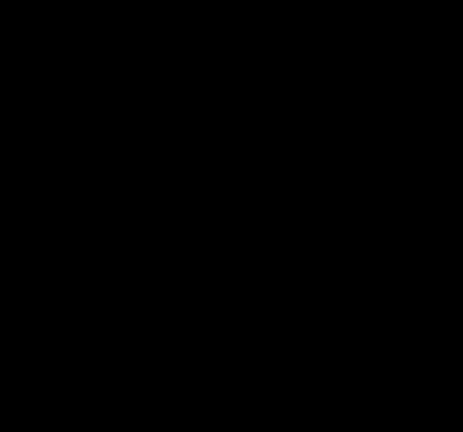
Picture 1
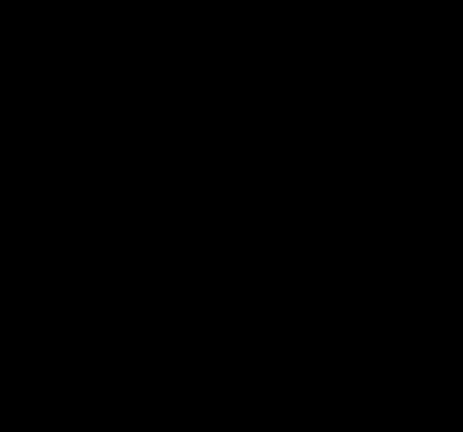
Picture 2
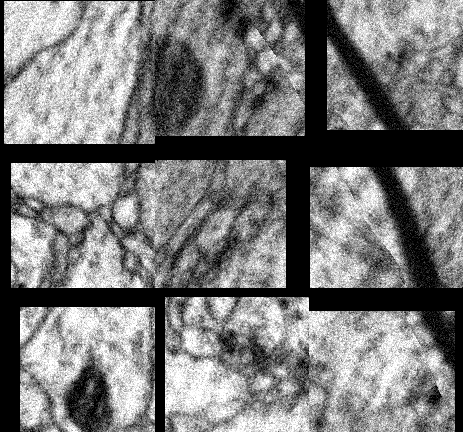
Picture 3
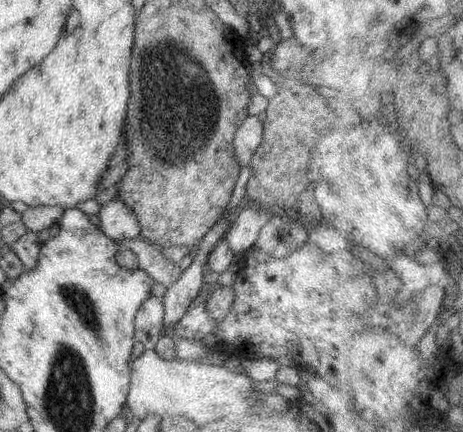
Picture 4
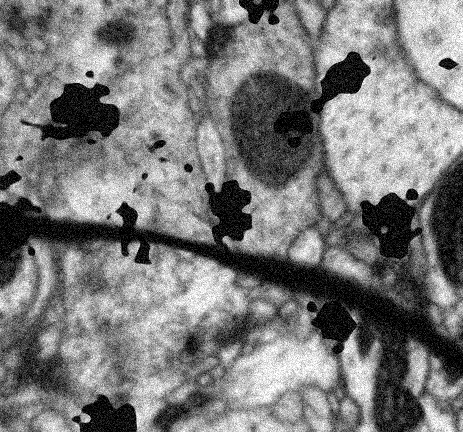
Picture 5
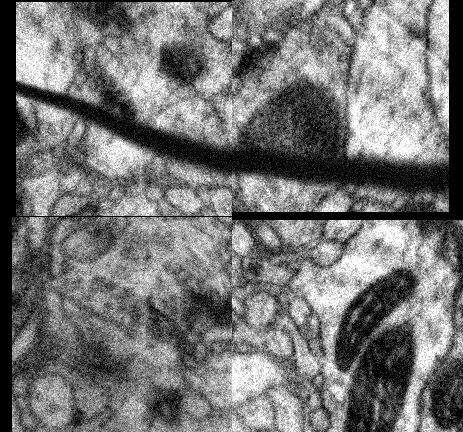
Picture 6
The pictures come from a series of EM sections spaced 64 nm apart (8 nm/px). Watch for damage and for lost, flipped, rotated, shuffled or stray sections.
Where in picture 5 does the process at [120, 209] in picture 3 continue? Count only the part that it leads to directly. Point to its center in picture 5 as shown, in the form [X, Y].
[308, 251]

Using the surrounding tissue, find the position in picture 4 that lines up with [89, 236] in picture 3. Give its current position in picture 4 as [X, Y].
[65, 235]

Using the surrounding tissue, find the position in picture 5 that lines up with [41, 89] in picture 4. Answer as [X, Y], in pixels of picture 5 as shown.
[412, 103]

